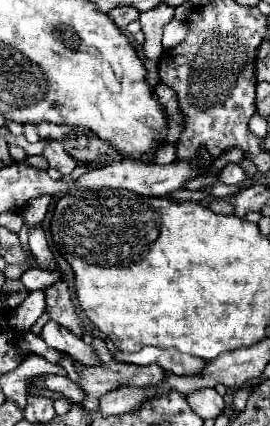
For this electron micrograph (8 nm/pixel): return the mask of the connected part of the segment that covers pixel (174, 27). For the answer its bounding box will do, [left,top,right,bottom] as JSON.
[162,18,186,48]

